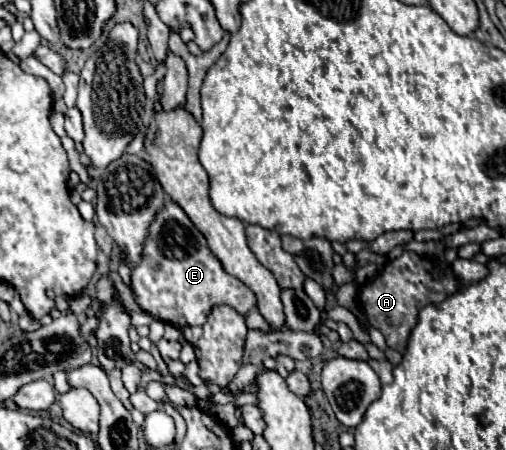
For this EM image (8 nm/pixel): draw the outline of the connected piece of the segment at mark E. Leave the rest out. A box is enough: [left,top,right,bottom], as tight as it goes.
[130,201,256,327]

